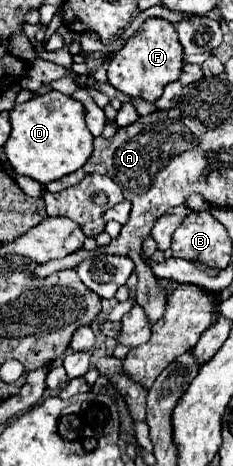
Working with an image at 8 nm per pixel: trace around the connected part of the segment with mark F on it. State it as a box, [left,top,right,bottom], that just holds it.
[108,18,182,102]

